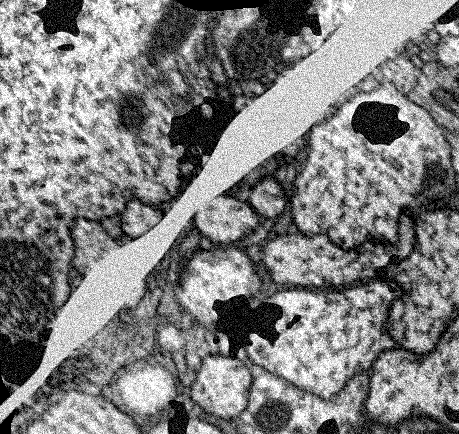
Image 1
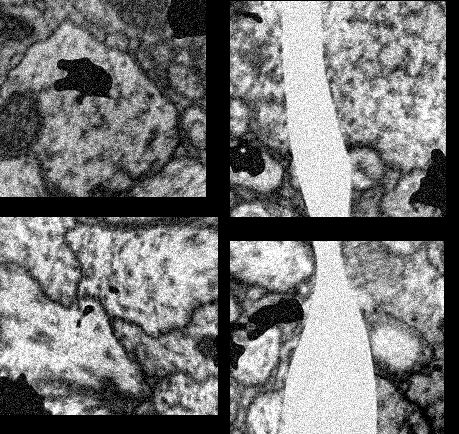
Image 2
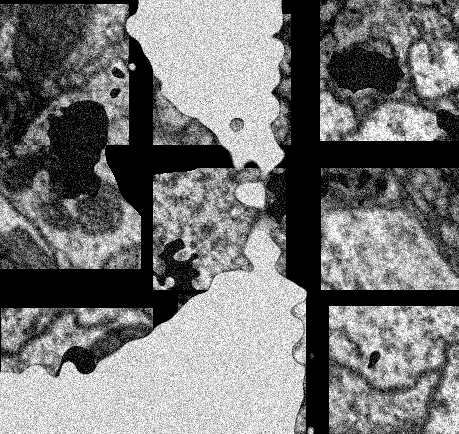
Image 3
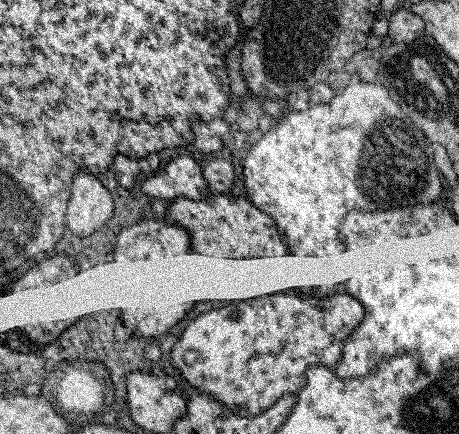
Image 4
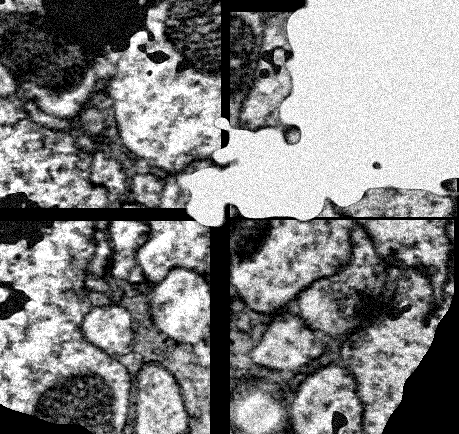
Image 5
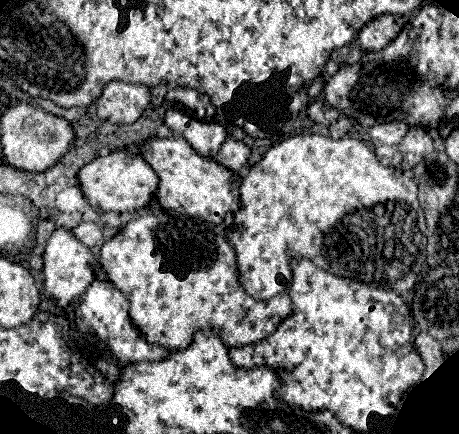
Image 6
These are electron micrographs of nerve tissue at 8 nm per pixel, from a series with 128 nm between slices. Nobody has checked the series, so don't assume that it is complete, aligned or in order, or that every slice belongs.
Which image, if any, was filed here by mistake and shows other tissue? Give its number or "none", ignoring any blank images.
none

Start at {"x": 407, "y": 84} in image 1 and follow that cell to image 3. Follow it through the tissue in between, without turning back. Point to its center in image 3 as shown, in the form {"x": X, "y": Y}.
{"x": 124, "y": 50}

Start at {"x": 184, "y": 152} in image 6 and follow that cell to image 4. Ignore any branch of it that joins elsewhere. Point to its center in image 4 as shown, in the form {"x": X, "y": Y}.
{"x": 231, "y": 228}

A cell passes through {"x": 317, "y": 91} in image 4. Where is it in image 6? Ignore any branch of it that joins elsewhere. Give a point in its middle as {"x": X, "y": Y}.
{"x": 388, "y": 156}

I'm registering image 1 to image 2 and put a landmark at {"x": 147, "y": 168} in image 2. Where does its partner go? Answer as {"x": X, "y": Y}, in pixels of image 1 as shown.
{"x": 314, "y": 241}

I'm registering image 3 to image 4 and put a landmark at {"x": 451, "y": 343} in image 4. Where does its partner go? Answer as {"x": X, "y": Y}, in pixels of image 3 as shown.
{"x": 97, "y": 313}

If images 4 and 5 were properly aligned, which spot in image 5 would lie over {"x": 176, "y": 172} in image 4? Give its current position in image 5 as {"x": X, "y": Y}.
{"x": 121, "y": 237}

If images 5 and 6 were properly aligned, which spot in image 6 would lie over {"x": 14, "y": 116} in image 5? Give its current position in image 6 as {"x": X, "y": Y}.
{"x": 335, "y": 36}

